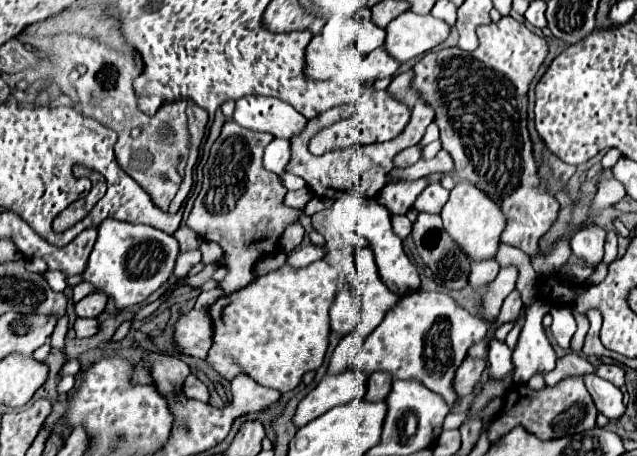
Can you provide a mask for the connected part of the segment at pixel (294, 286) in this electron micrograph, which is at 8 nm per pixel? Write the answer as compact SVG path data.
M316 261L300 269L286 263L232 295L222 295L208 307L214 329L208 365L224 381L246 373L262 387L292 391L304 373L316 371L324 361L330 335L328 309L336 293L338 271L326 261Z

